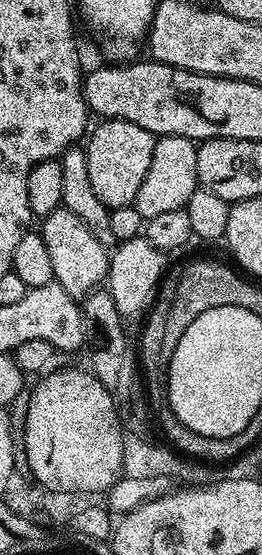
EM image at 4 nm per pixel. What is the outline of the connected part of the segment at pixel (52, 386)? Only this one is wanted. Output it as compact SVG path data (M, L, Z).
M61 368L50 370L40 377L41 380L31 388L30 405L27 407L27 418L25 428L25 446L23 449L23 460L29 463L29 468L33 471L32 479L36 481L41 488L45 490L61 489L63 491L91 491L100 494L108 493L109 487L116 480L120 480L123 472L121 467L121 458L123 456L123 438L121 437L121 422L117 417L116 407L112 404L112 395L104 388L101 381L92 371L84 372L81 368Z

